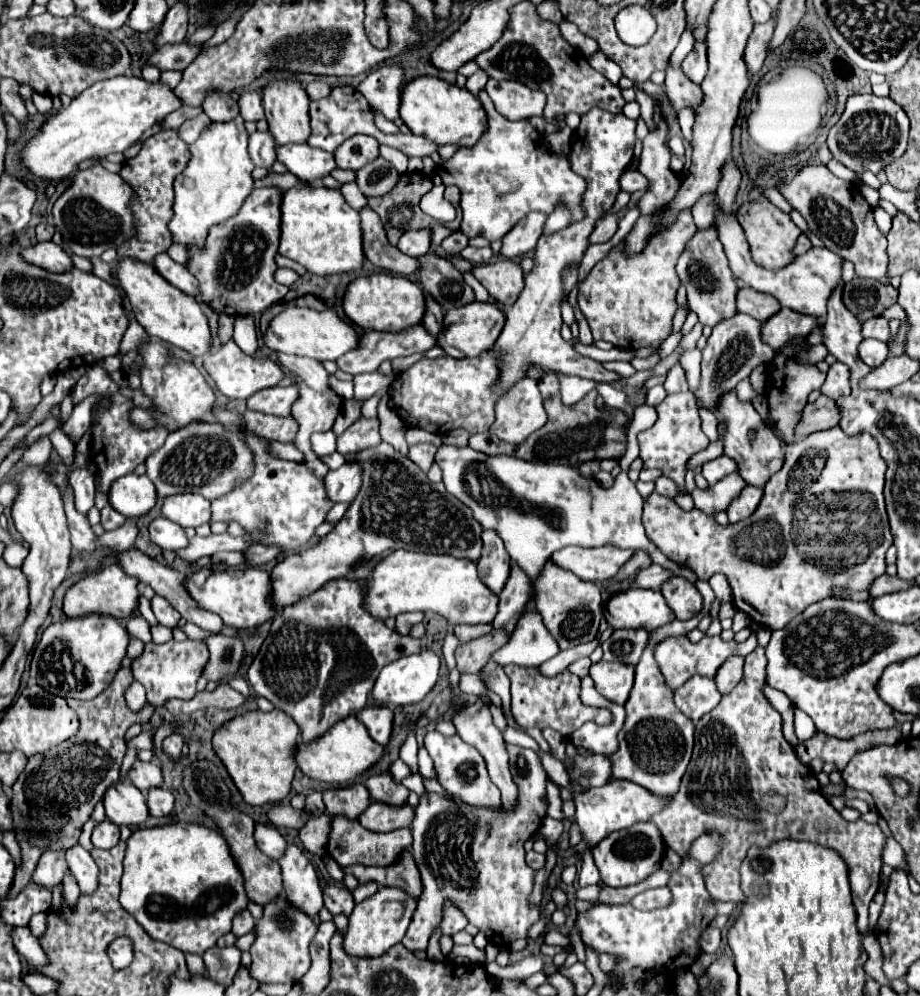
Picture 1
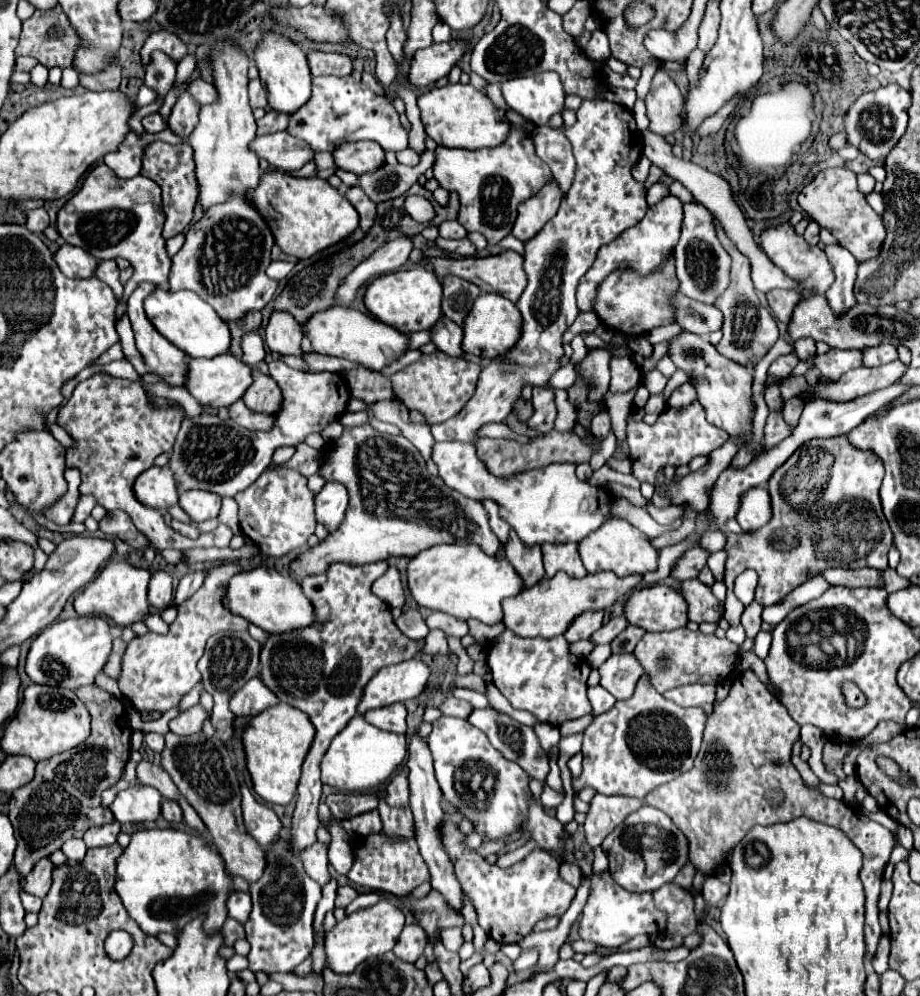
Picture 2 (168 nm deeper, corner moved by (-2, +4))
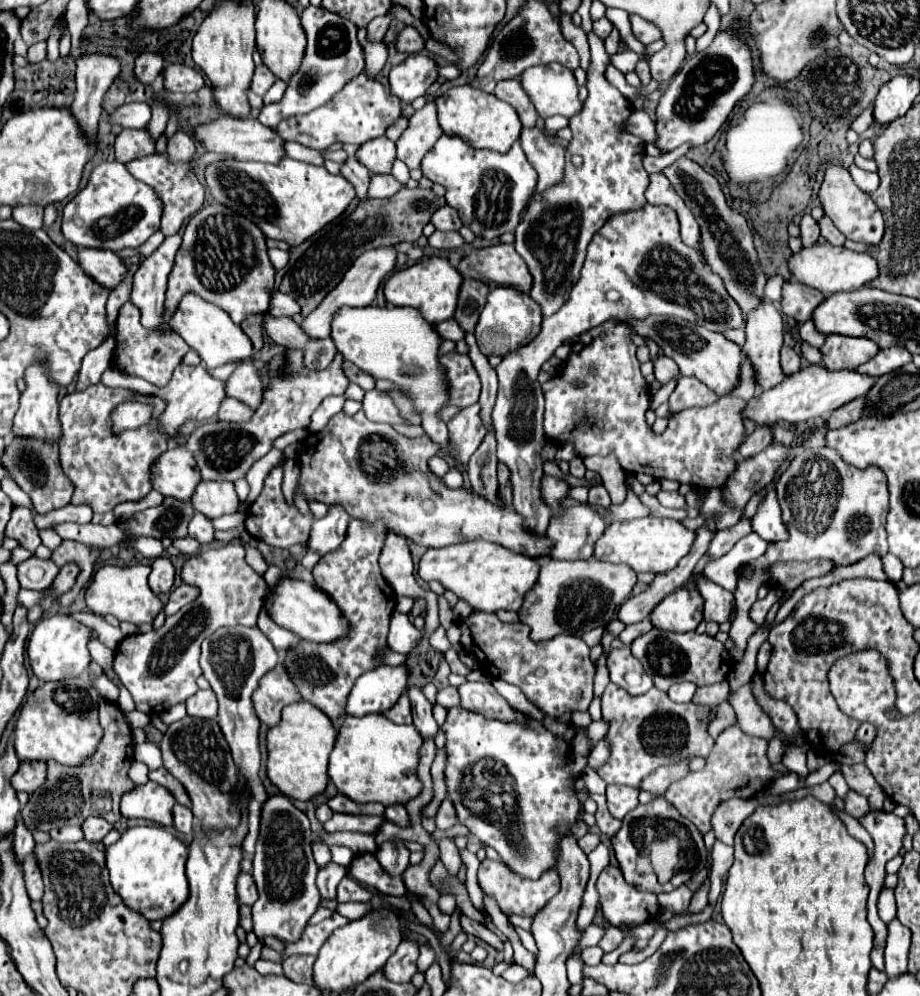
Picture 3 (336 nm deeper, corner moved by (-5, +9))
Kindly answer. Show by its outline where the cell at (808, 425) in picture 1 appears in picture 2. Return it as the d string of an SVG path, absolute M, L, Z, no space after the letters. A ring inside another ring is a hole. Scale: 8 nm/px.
M772 411L768 415L766 427L764 427L764 445L766 445L766 449L772 449L776 443L780 443L788 435L792 435L792 431L794 431L794 427L788 427L788 423L784 423L782 411Z

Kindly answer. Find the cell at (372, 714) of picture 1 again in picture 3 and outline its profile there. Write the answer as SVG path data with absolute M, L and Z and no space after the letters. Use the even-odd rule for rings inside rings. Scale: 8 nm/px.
M403 694L401 698L399 698L399 702L391 708L391 710L387 710L387 712L383 712L389 720L393 720L393 722L397 722L397 724L411 724L411 704L409 704L409 698L407 698L407 694Z

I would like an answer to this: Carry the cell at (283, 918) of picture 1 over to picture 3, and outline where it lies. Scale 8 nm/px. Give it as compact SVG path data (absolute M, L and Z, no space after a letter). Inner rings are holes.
M269 794L261 810L257 852L253 858L253 878L259 890L259 900L253 904L253 924L255 934L279 936L283 940L299 940L309 918L317 910L319 890L315 884L317 864L311 852L313 832L305 812L293 806L293 802L283 794Z

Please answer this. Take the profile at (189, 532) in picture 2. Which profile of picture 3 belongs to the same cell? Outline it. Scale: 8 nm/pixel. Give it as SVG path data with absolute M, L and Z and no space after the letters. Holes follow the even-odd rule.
M195 512L193 520L189 524L189 536L201 544L211 544L215 540L215 528L207 516Z

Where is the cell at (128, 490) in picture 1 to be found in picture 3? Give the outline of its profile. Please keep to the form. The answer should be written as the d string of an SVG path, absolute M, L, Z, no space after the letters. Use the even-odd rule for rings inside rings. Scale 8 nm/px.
M175 446L169 448L151 468L151 482L163 496L187 500L201 482L201 474L191 452L185 446Z

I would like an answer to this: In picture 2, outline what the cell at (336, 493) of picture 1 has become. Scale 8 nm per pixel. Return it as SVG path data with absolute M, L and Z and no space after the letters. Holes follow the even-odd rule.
M328 481L316 495L316 519L318 523L324 523L328 531L336 531L336 527L344 519L346 507L348 507L348 491L342 483Z

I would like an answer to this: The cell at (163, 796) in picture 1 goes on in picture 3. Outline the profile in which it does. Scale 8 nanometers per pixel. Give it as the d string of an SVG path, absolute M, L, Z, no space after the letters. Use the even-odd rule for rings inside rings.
M175 804L173 808L173 818L175 818L175 828L181 832L181 834L191 834L193 832L193 812L185 806L179 806Z

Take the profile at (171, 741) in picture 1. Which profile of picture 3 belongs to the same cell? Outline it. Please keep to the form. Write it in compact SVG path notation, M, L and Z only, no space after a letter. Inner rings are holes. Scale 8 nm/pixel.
M199 690L187 700L187 714L197 718L217 718L217 698L213 690Z

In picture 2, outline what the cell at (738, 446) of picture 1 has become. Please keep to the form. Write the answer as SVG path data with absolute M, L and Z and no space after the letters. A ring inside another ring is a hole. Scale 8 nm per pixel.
M680 333L678 337L674 337L670 341L670 353L674 365L694 377L692 385L698 391L698 401L706 411L708 423L726 431L730 439L732 435L744 435L744 431L748 431L748 439L744 441L744 447L750 445L750 441L754 439L754 431L752 431L754 407L752 407L752 391L750 391L752 373L746 367L722 357L714 345L704 341L700 335L692 335L692 333Z

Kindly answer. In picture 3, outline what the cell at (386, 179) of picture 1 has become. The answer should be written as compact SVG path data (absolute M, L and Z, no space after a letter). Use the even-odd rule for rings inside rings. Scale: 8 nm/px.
M373 174L371 176L371 184L369 184L369 198L389 198L393 196L397 190L401 190L401 184L391 176L391 174Z

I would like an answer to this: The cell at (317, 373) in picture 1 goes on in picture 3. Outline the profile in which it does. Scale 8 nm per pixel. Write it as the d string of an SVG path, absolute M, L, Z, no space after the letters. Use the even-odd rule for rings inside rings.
M273 290L271 302L269 302L269 312L273 316L293 316L293 314L299 312L299 304L289 294Z

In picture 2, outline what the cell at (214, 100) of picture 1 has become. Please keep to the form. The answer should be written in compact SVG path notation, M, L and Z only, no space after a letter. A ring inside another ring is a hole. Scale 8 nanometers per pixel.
M196 79L190 83L188 91L194 95L194 99L200 105L210 105L216 101L216 87L212 83L206 83L204 79Z

